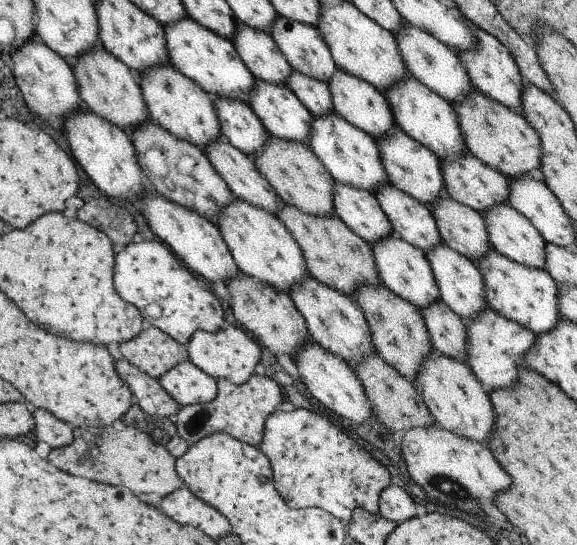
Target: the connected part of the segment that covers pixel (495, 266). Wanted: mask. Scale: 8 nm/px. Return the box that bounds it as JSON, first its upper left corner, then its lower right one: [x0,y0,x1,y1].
[475,249,560,335]

